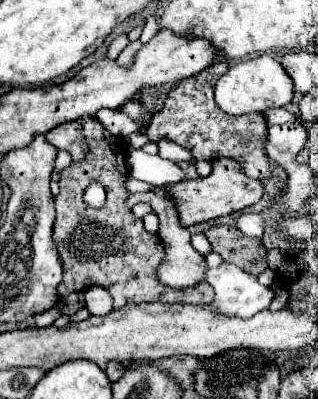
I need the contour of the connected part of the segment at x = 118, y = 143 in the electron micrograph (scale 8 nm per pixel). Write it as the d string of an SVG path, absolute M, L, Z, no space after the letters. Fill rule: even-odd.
M84 117L82 125L88 153L82 161L72 163L60 173L60 195L54 197L54 243L58 247L60 263L64 269L64 279L58 285L58 295L64 299L72 291L84 291L88 287L102 285L114 299L114 311L122 309L128 303L210 303L212 287L208 283L198 283L188 289L172 289L156 281L156 269L160 267L160 261L164 261L164 247L160 245L160 237L146 233L142 219L136 219L132 211L124 209L124 199L128 197L124 191L124 183L128 179L124 137L110 135L96 117ZM92 179L98 179L108 191L106 205L102 209L92 209L82 201L82 193ZM116 237L123 241L118 251Z

